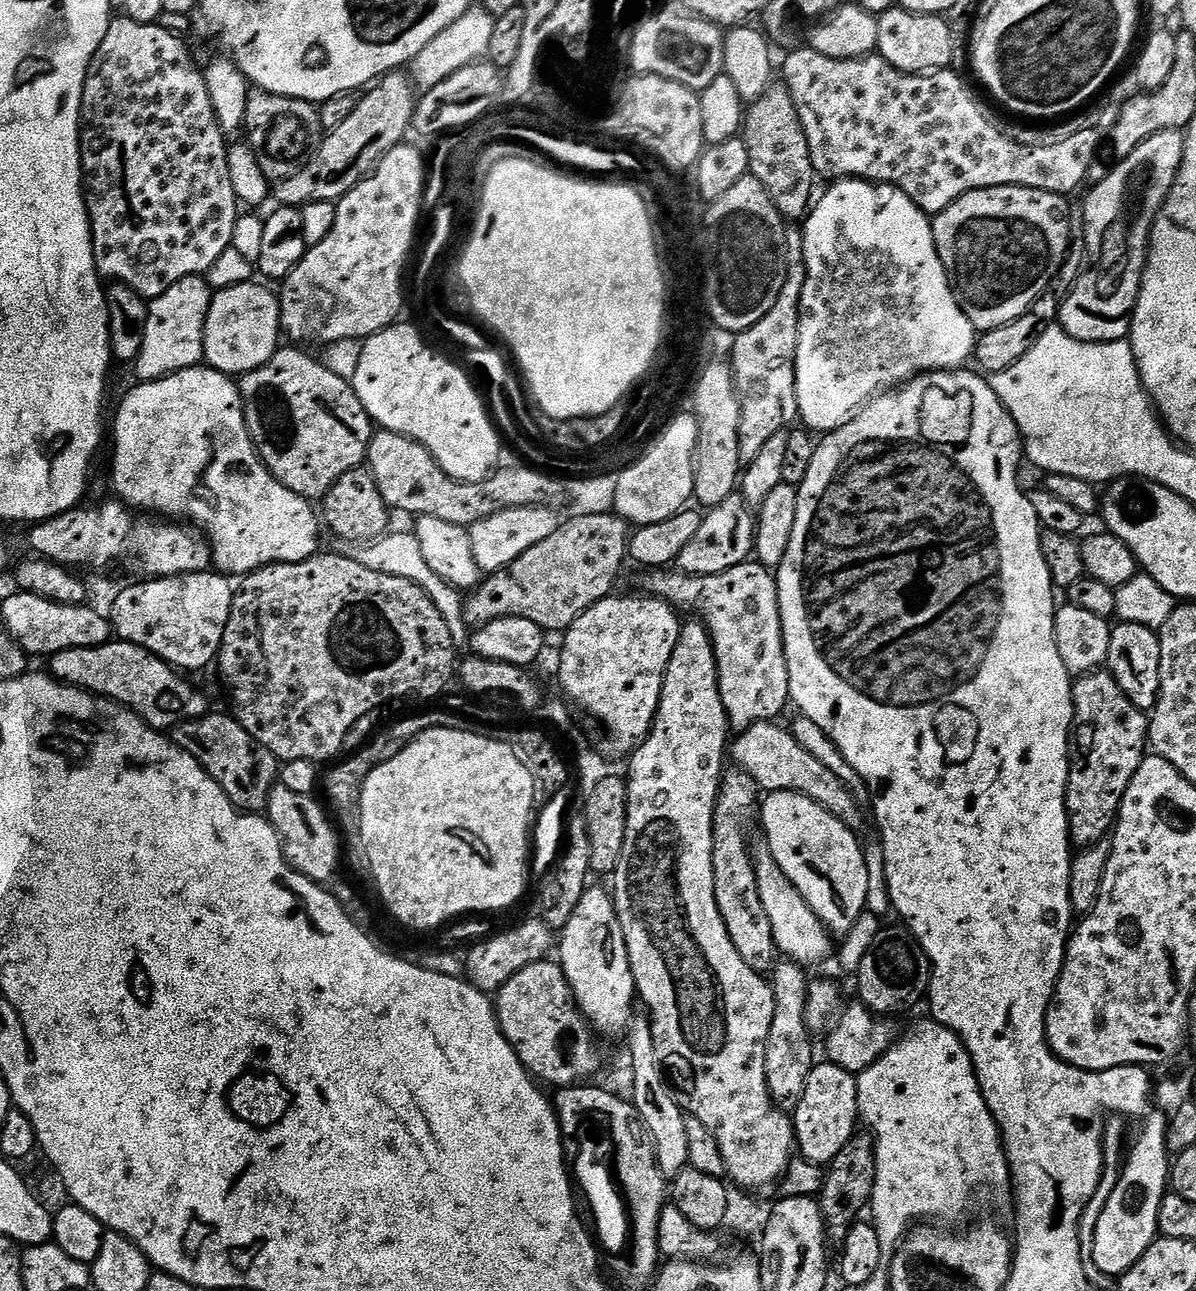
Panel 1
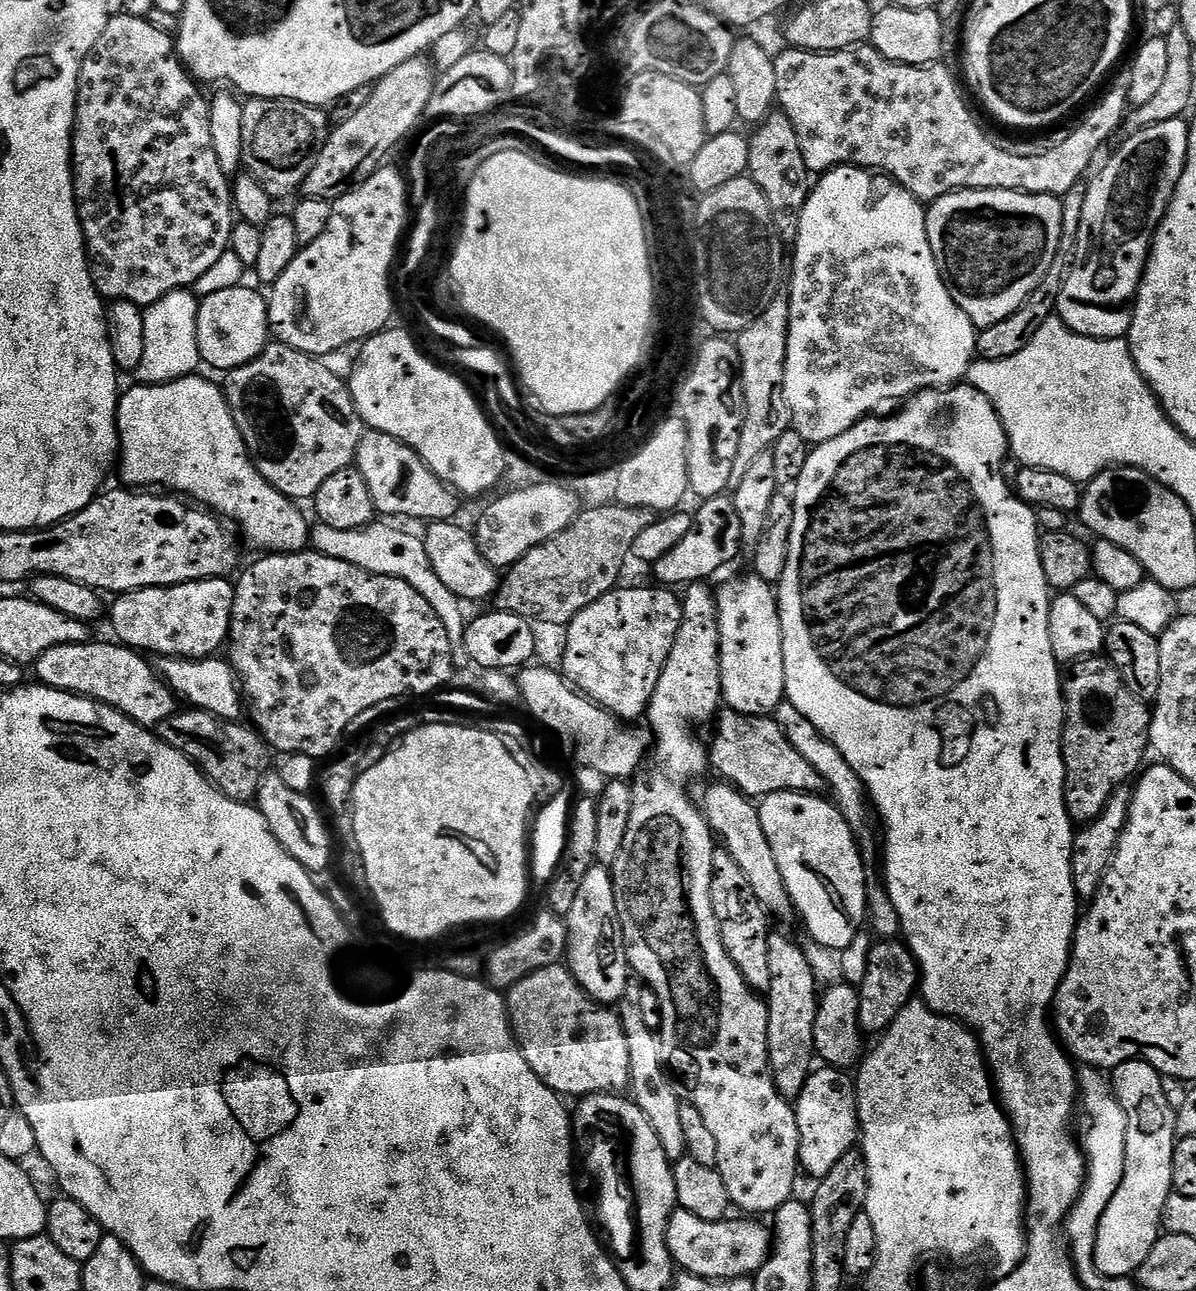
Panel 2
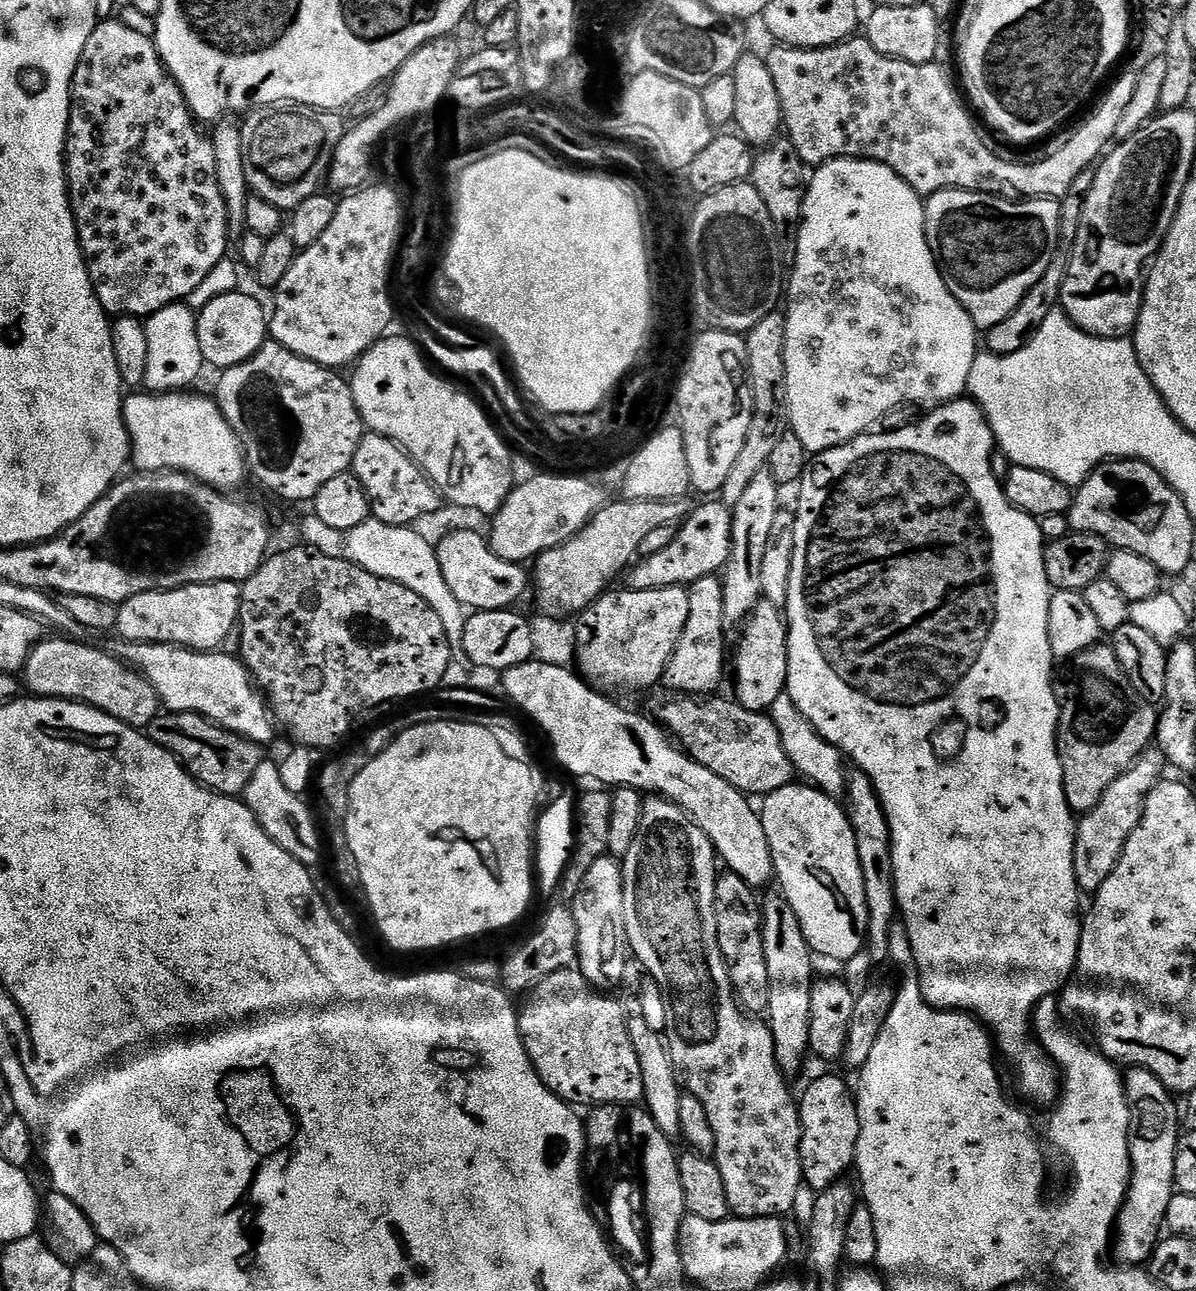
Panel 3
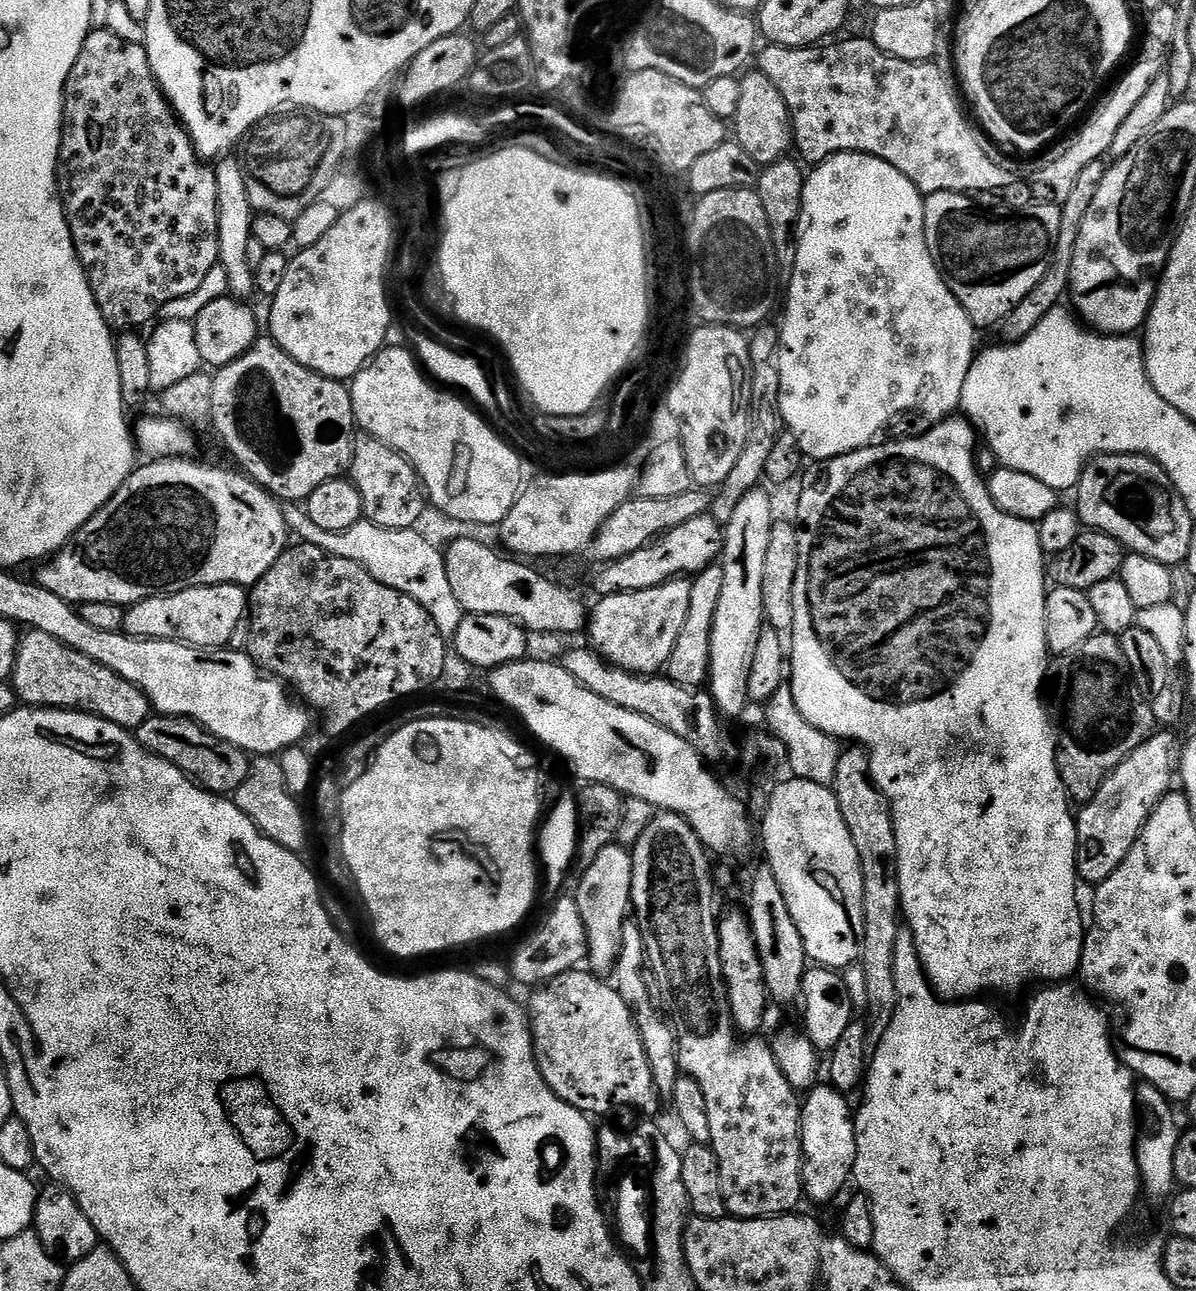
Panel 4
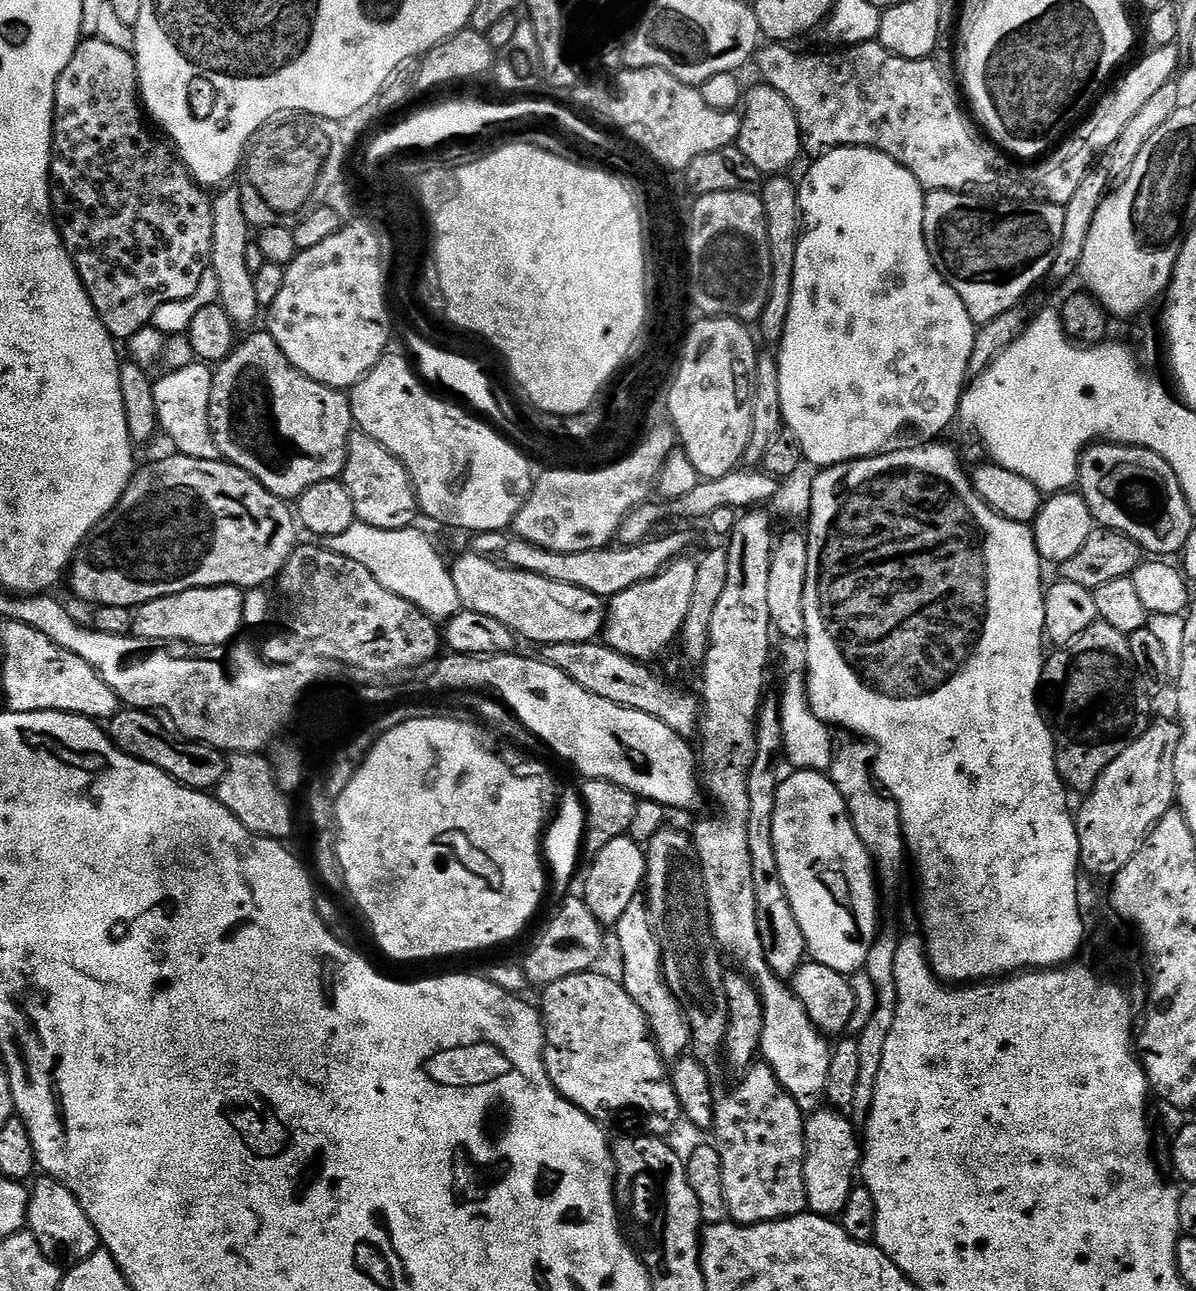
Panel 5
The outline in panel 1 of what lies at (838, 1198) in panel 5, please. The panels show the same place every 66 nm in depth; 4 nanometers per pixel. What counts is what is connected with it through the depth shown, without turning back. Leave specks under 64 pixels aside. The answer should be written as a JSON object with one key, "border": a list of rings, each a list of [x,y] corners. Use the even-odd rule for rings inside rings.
{"border":[[[823,1063],[813,1067],[806,1082],[806,1094],[802,1094],[802,1102],[798,1102],[794,1113],[794,1131],[799,1155],[812,1164],[827,1166],[832,1163],[838,1150],[842,1150],[842,1146],[857,1135],[856,1120],[858,1124],[860,1107],[856,1076],[842,1070],[837,1064]]]}

